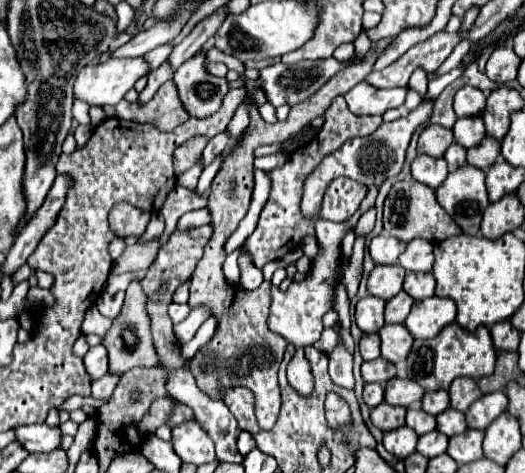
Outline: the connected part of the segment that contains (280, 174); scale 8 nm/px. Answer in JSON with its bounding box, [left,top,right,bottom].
[243,97,383,267]

